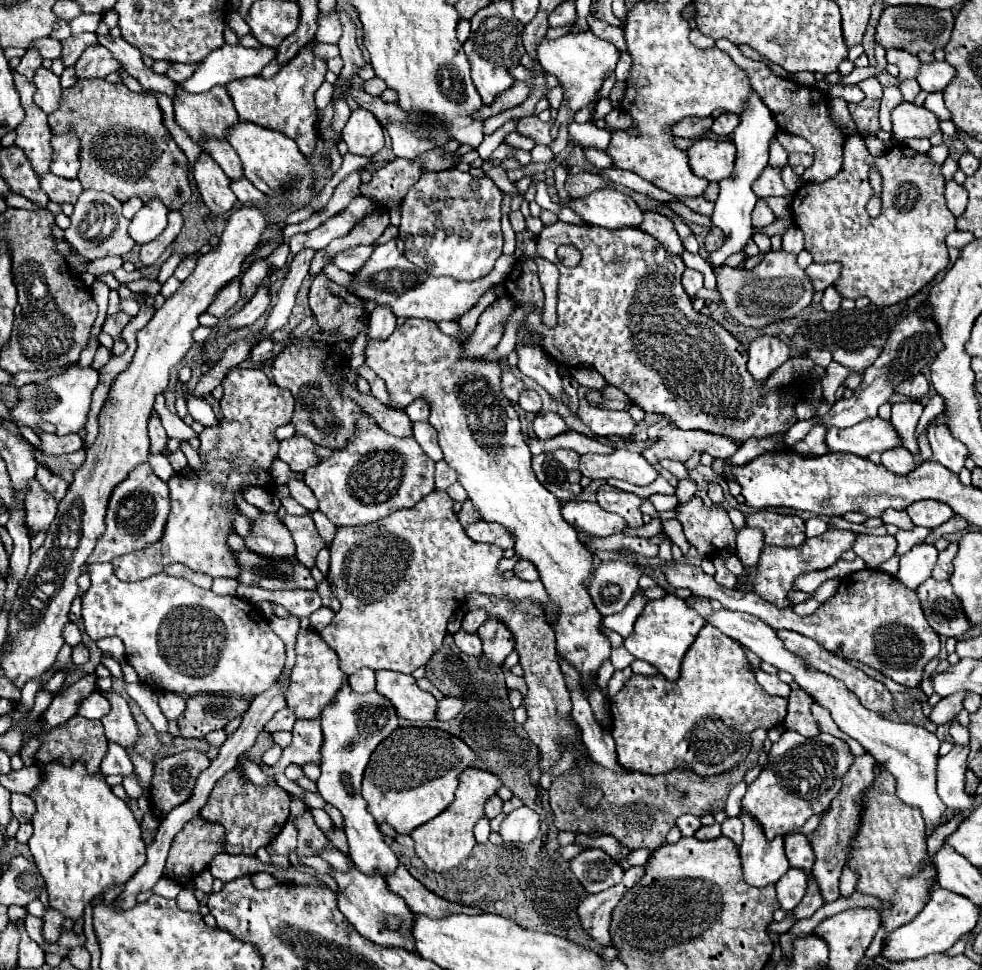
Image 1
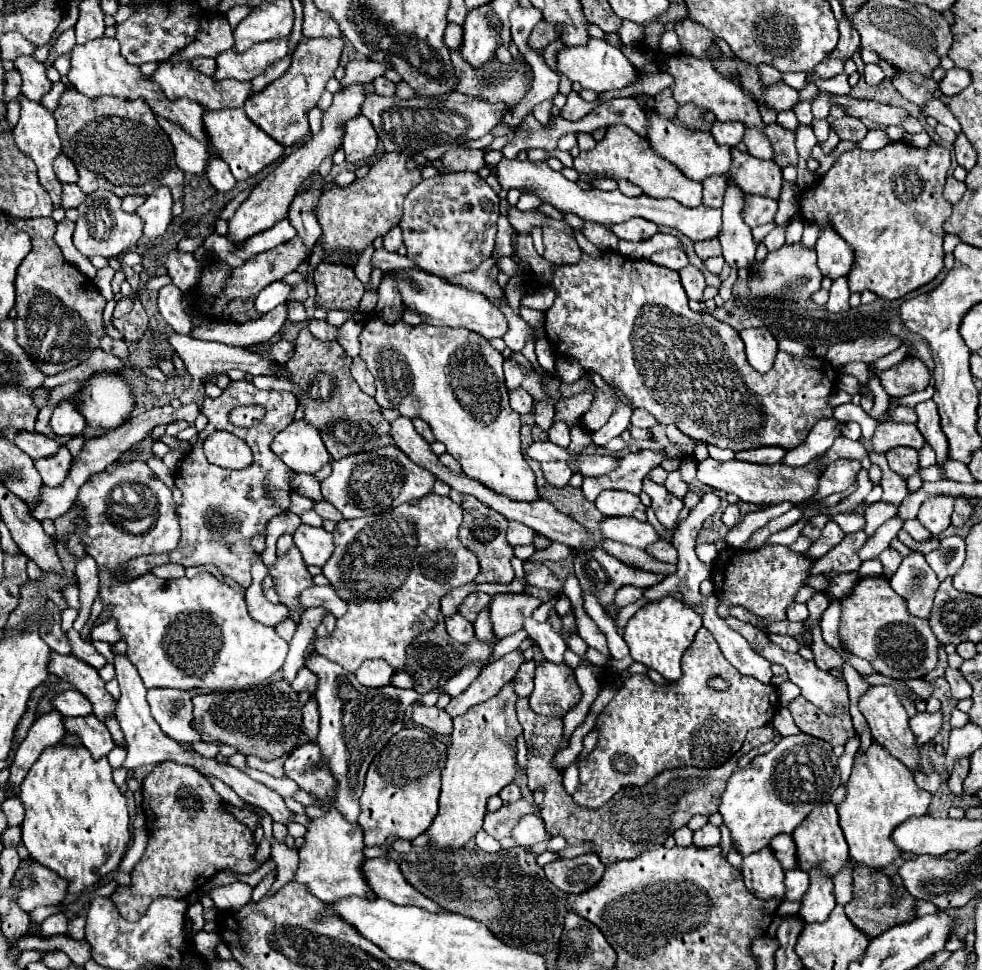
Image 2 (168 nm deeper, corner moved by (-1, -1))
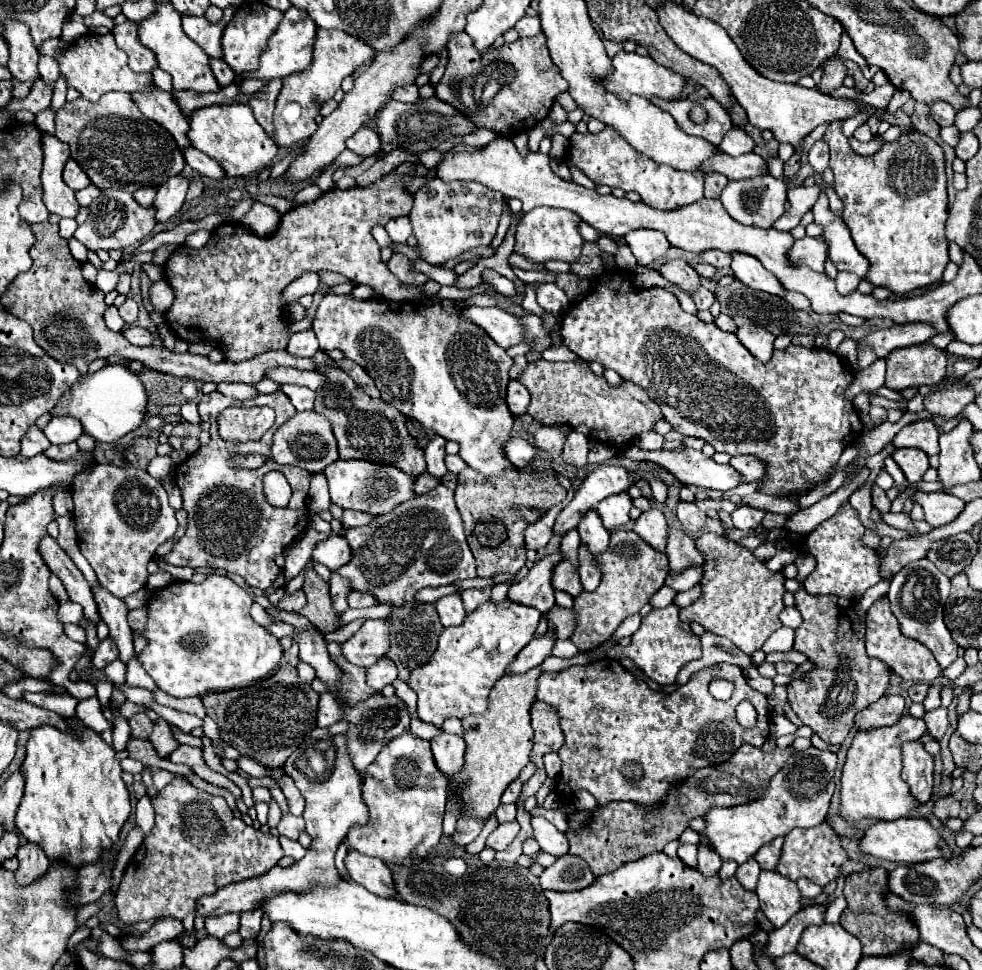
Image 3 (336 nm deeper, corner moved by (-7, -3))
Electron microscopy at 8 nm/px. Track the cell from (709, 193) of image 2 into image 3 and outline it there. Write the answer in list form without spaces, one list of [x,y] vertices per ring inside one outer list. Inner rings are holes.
[[[709,172],[705,174],[705,198],[719,198],[723,188],[727,186],[727,176],[719,172]]]

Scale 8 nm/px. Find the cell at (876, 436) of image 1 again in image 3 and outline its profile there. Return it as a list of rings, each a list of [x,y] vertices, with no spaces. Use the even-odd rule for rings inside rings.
[[[917,420],[917,422],[903,426],[897,432],[897,436],[893,438],[893,446],[895,448],[911,446],[933,456],[933,454],[939,454],[937,438],[939,438],[939,428],[931,420]]]

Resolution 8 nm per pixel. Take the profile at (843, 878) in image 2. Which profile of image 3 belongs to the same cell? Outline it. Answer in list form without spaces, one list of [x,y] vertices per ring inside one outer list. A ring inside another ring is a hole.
[[[839,896],[839,898],[835,898],[829,906],[827,906],[827,914],[825,914],[825,922],[829,922],[829,924],[835,924],[835,922],[839,922],[839,916],[841,916],[841,912],[845,910],[845,904],[847,900],[843,898],[843,896]]]

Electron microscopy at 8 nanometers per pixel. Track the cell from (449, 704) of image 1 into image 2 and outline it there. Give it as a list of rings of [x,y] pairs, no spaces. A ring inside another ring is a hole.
[[[513,650],[505,656],[501,656],[499,660],[487,664],[465,692],[451,698],[451,702],[445,708],[447,714],[451,718],[455,718],[459,714],[465,714],[471,706],[493,698],[507,682],[511,682],[515,678],[515,674],[523,662],[525,662],[523,650]]]

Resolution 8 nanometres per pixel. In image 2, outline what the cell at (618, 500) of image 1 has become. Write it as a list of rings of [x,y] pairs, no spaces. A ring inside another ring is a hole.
[[[605,490],[595,500],[597,510],[603,516],[631,516],[635,510],[645,510],[639,496],[619,490]]]

